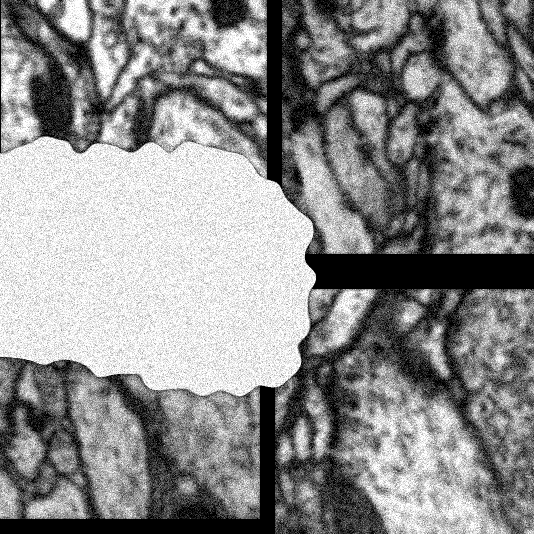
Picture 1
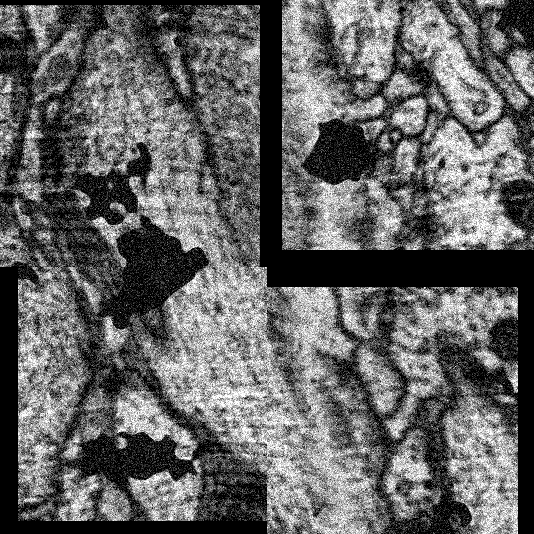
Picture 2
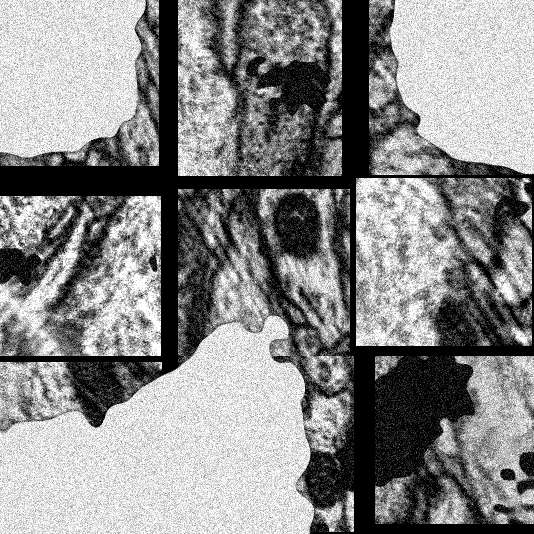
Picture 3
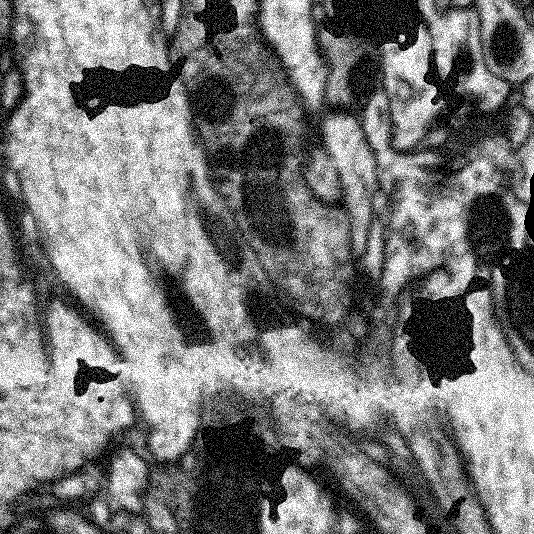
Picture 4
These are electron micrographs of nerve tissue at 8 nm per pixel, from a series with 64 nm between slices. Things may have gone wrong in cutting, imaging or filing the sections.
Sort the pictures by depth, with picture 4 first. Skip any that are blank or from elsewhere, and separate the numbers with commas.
4, 3, 2, 1

